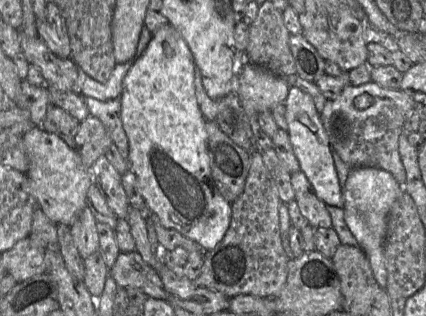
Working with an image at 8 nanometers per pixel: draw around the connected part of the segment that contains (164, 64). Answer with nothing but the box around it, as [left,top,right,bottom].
[120,24,231,252]

